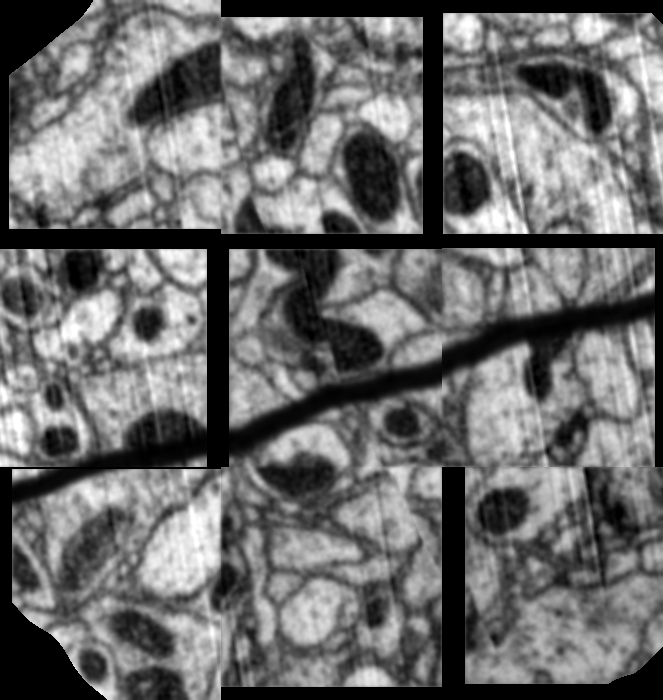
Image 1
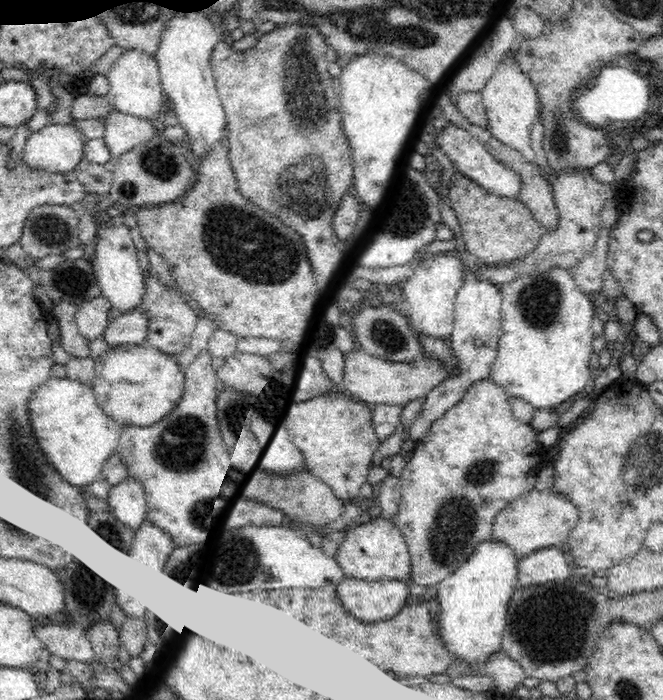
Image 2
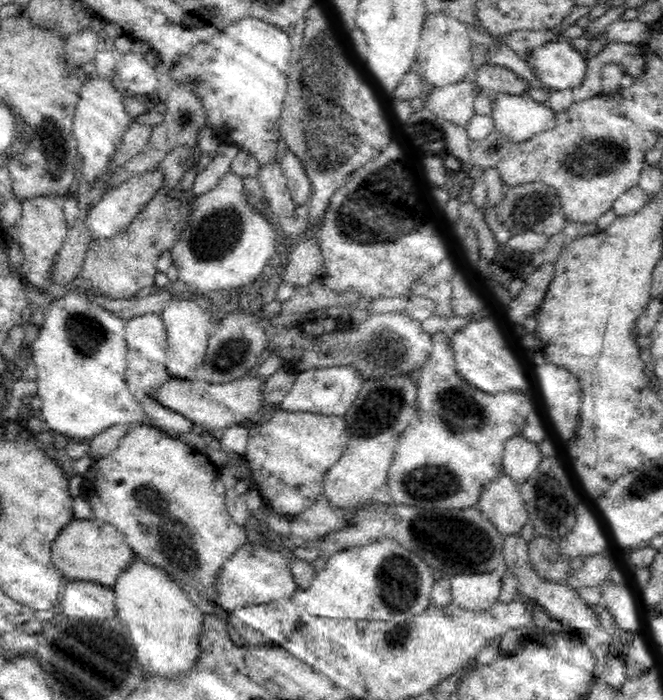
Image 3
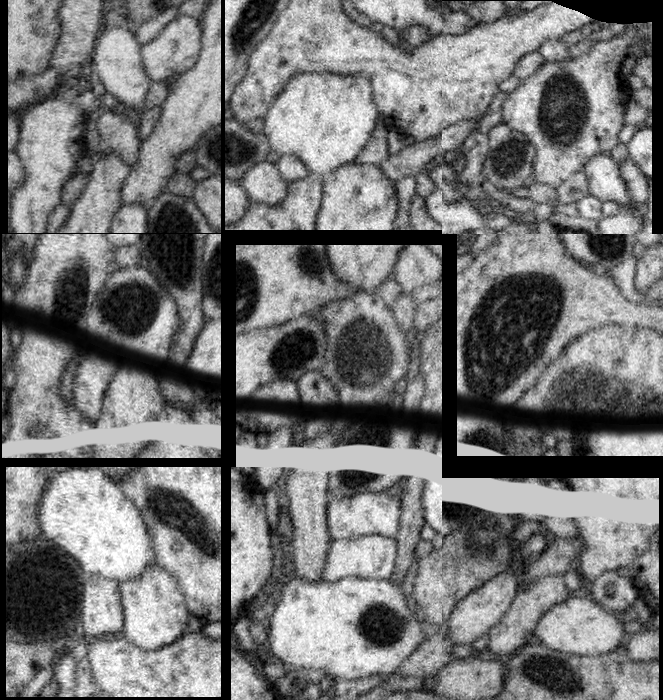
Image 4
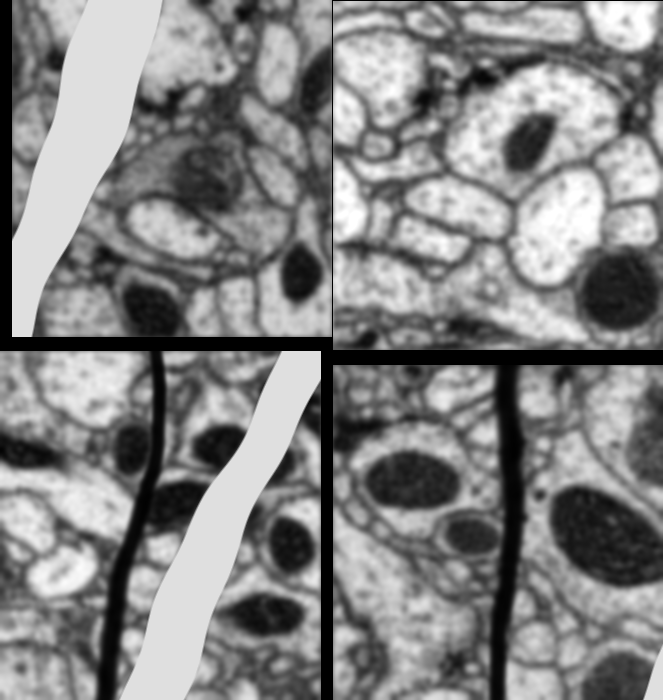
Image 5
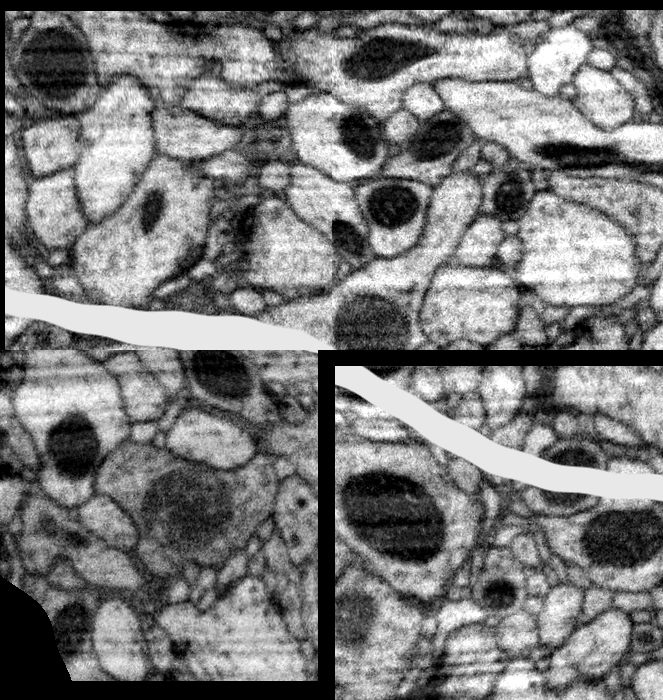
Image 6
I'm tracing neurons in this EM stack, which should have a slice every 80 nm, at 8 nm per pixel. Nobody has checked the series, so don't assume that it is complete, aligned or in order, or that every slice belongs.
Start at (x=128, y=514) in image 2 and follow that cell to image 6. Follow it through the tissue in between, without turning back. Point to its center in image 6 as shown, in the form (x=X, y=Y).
(x=477, y=246)

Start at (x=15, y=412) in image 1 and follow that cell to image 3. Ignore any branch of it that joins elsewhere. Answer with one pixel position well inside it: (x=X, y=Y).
(x=454, y=103)

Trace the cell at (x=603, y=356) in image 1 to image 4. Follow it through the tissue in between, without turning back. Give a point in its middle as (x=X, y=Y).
(x=154, y=613)

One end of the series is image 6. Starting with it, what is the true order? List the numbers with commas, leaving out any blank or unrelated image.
6, 5, 4, 3, 2, 1

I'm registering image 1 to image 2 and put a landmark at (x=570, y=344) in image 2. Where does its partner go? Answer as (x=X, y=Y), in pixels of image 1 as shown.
(x=543, y=509)

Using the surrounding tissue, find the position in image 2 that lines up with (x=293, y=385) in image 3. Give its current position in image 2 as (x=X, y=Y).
(x=329, y=368)

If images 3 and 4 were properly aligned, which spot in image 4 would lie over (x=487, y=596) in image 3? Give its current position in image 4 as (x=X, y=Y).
(x=121, y=212)

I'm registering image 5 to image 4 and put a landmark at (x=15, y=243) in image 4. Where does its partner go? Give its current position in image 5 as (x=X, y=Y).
(x=235, y=676)

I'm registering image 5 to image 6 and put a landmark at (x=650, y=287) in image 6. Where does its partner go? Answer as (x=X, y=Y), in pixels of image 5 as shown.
(x=365, y=691)

